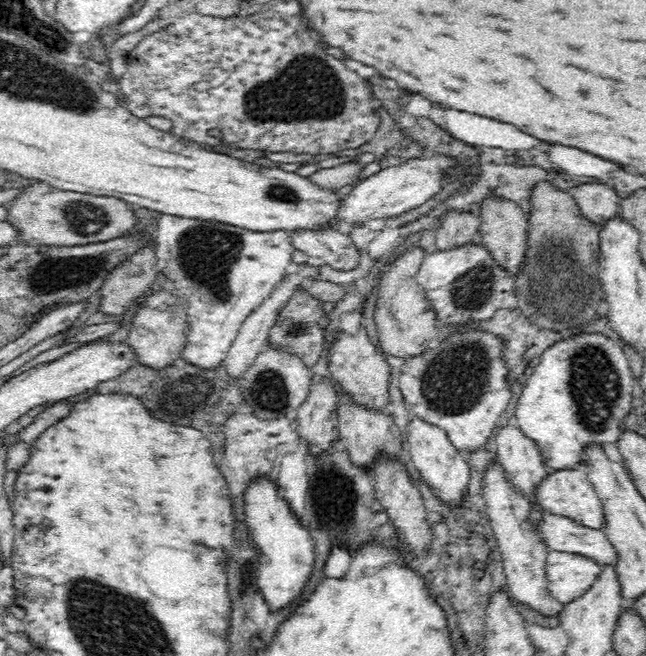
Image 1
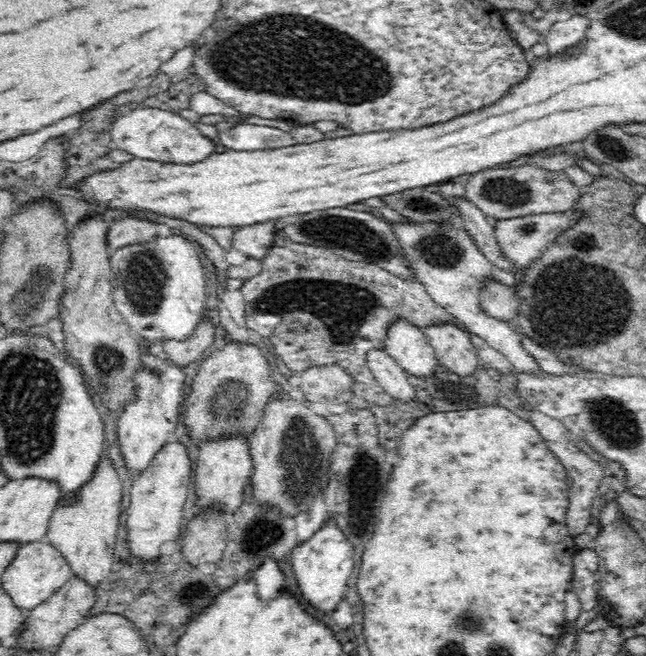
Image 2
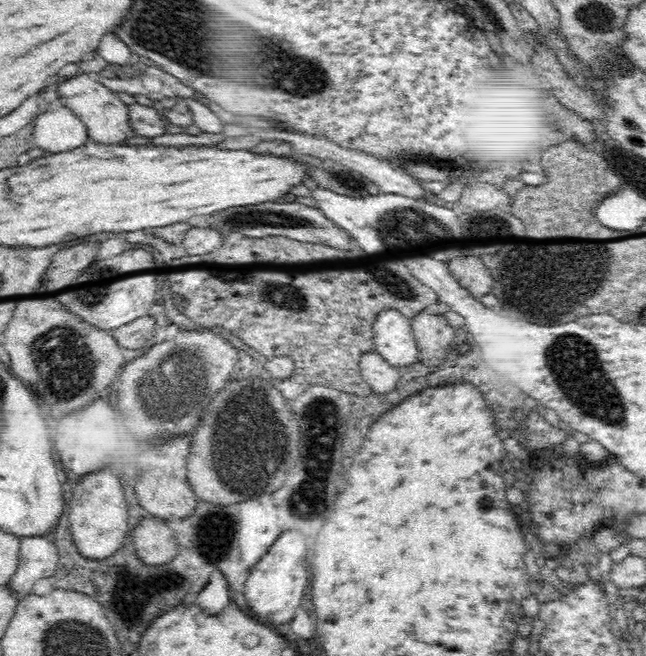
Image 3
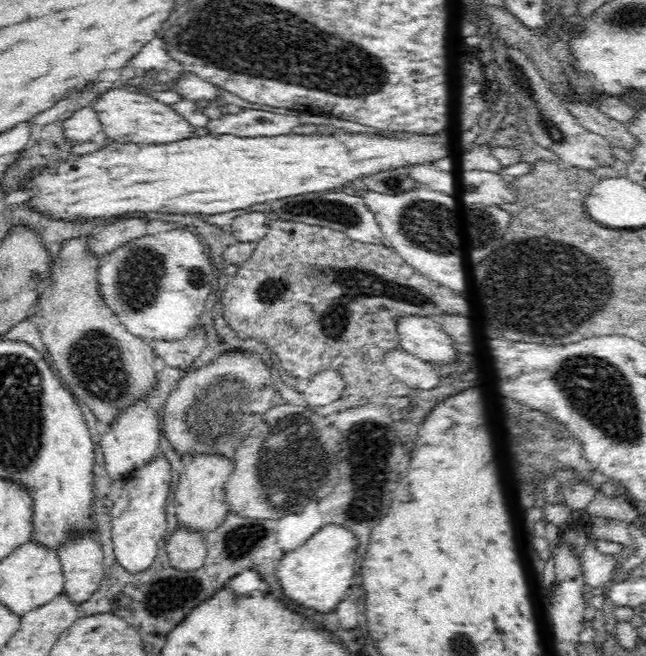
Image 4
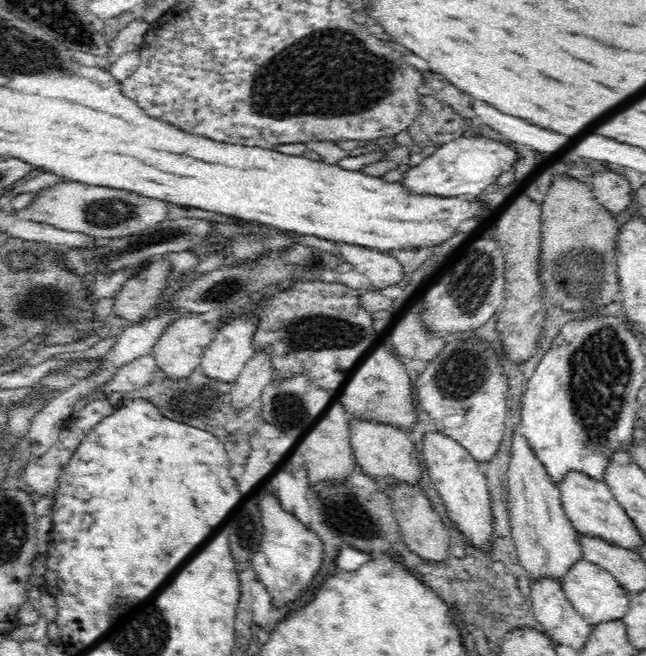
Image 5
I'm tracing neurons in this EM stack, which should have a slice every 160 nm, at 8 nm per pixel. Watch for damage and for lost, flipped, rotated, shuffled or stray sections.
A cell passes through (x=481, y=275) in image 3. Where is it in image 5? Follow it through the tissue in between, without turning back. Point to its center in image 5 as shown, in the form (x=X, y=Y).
(x=140, y=298)

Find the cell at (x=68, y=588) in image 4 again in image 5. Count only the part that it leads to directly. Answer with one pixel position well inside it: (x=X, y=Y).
(x=545, y=540)

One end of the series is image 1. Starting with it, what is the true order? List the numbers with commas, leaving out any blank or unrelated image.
1, 5, 2, 4, 3

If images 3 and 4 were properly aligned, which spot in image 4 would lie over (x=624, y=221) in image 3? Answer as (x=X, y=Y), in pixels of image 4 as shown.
(x=595, y=213)

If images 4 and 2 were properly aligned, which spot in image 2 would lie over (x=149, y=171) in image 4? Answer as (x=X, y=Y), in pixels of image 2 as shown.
(x=134, y=173)

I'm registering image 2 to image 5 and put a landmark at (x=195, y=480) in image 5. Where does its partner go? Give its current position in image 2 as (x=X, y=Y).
(x=454, y=467)

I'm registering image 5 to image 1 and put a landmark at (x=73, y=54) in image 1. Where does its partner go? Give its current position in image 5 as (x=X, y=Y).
(x=80, y=55)

